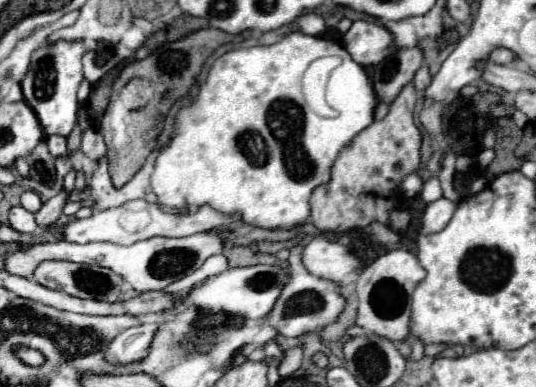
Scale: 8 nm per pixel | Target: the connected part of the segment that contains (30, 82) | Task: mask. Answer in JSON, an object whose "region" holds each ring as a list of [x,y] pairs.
{"region":[[[60,40],[54,44],[44,44],[38,50],[34,50],[34,54],[32,54],[34,62],[22,82],[22,92],[24,92],[26,102],[38,114],[40,124],[48,136],[52,136],[52,134],[68,136],[76,124],[76,110],[78,110],[76,90],[78,90],[80,82],[84,80],[84,76],[82,76],[84,52],[86,52],[84,40],[76,40],[76,42]]]}

